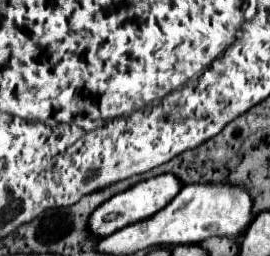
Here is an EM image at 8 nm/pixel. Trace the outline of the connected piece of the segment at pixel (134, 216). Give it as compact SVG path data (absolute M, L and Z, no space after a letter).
M161 174L161 176L155 176L155 178L149 178L149 180L143 180L139 184L135 184L133 188L125 190L125 192L119 192L115 194L113 198L109 198L107 202L103 202L91 216L89 216L89 232L95 236L95 238L103 238L103 236L111 236L113 232L133 224L133 222L139 222L147 216L153 216L155 212L159 212L161 208L165 208L173 196L177 196L177 192L181 190L181 184L177 184L177 180L173 180L173 176L169 174Z

